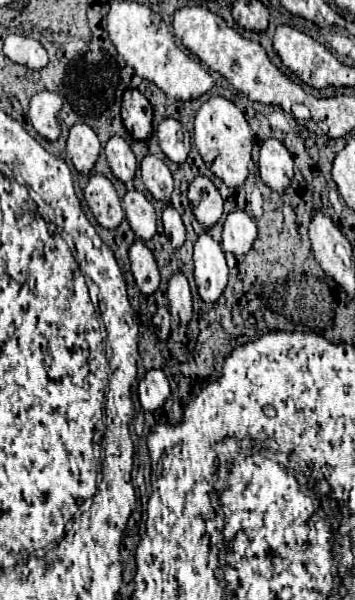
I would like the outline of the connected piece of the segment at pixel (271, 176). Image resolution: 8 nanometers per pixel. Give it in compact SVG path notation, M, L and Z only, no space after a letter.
M269 138L261 146L259 176L277 194L285 194L295 174L293 158L283 142Z

